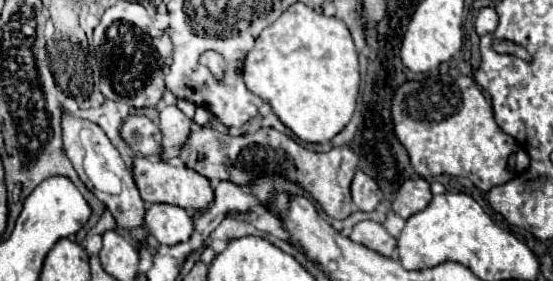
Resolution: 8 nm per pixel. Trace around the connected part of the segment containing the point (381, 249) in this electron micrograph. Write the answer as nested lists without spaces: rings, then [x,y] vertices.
[[[361,221],[353,227],[353,233],[351,233],[351,239],[355,243],[361,243],[381,255],[391,255],[397,247],[397,241],[393,235],[389,235],[385,231],[385,227],[381,223],[375,223],[375,221]]]

